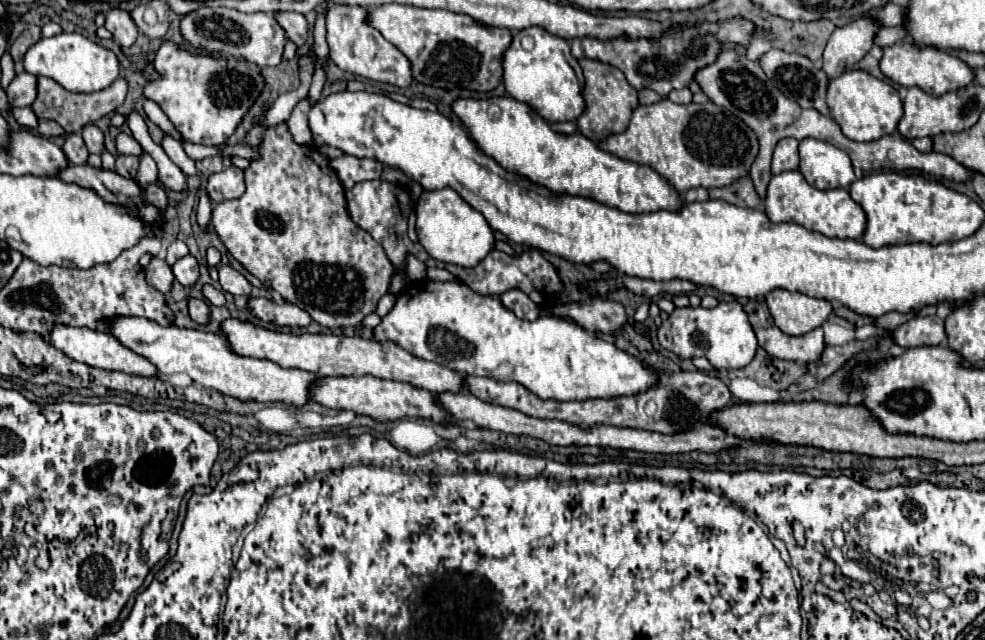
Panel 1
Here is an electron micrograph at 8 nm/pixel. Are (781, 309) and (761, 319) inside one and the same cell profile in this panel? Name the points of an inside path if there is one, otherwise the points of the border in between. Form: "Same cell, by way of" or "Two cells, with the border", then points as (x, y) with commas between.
Two cells, with the border (765, 298), (766, 305), (772, 314), (776, 327), (779, 327), (786, 335), (805, 335), (822, 326)

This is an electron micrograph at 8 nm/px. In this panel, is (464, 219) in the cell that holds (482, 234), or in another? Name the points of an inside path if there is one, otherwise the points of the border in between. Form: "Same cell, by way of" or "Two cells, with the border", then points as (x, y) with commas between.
Same cell, by way of (483, 233)

